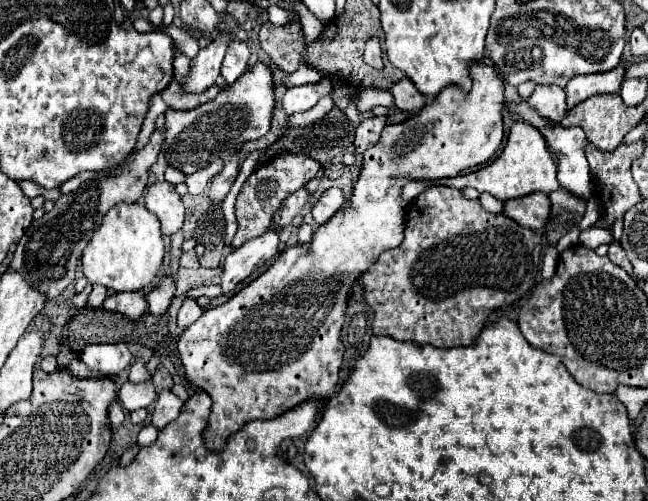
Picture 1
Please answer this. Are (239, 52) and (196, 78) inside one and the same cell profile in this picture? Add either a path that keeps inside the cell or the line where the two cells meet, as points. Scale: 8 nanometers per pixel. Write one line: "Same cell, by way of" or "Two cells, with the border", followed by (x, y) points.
Two cells, with the border (220, 74), (222, 62), (228, 44), (232, 40)

